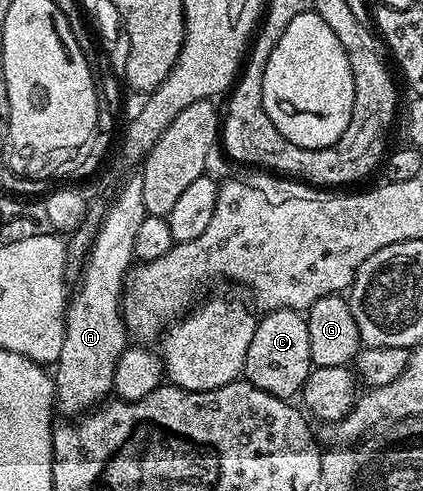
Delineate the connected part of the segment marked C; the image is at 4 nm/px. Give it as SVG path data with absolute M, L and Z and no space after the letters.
M271 310L260 315L255 336L251 336L251 348L247 348L247 360L243 371L244 381L255 384L271 396L293 400L300 395L309 371L314 369L311 360L311 344L307 340L305 314L300 310Z

